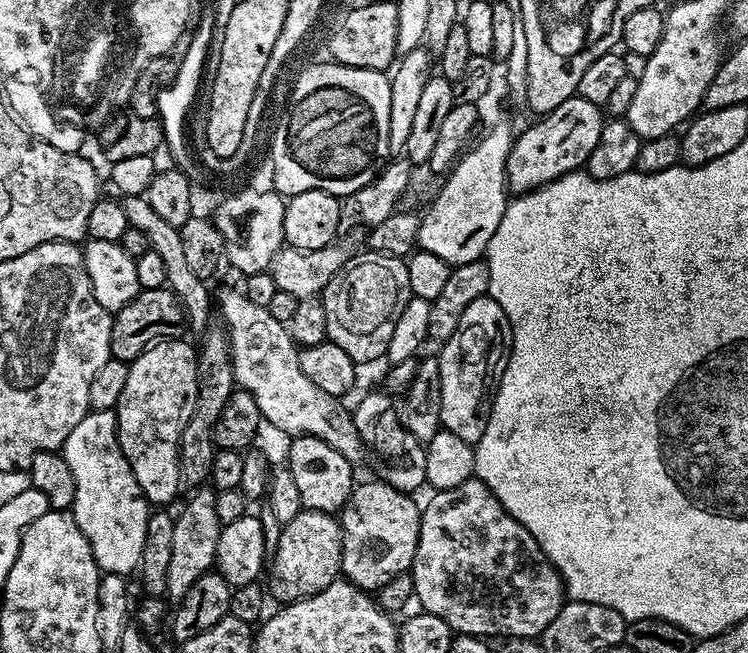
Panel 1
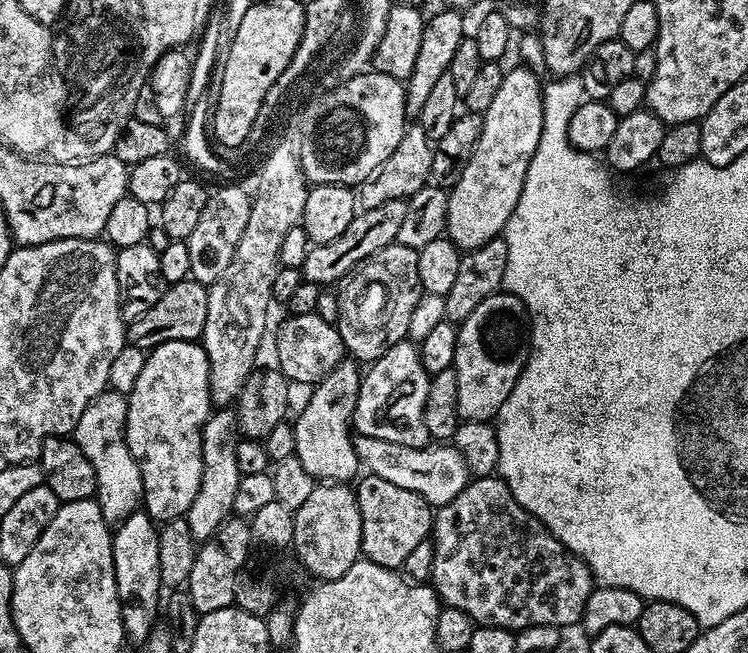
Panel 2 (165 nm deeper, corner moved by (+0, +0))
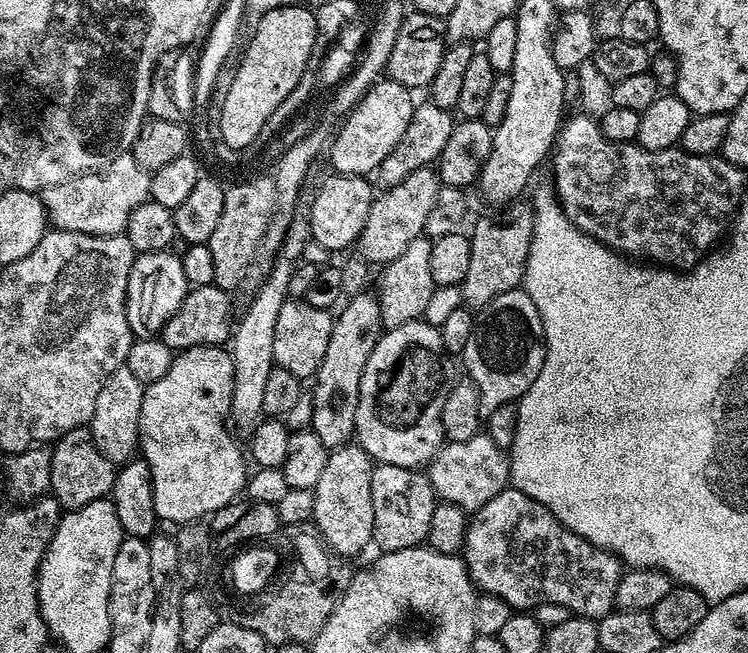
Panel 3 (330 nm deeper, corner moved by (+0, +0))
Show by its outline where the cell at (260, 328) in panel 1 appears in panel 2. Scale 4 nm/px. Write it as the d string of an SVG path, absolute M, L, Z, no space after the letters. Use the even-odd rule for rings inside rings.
M357 435L356 453L361 465L371 475L386 478L386 482L394 486L402 486L402 490L414 490L433 509L446 506L446 502L454 502L458 494L467 486L470 473L462 454L451 443L436 442L427 448L414 446L398 446L398 442L382 442L382 438L370 438Z

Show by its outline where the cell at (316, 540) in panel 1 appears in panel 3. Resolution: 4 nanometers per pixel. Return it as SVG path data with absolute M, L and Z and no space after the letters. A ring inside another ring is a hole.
M349 442L340 448L331 449L328 461L312 489L314 510L311 523L321 540L337 556L353 558L367 544L373 543L374 504L370 502L370 478L374 461L359 443ZM316 524L316 525L315 525Z

